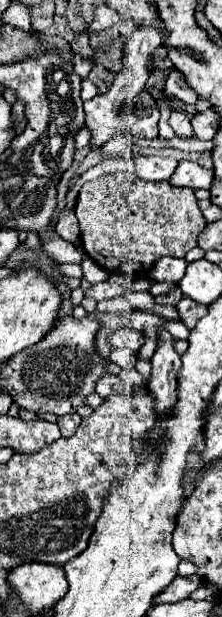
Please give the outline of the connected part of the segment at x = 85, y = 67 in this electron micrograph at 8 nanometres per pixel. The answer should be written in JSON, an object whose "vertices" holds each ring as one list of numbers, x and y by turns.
{"vertices":[[74,52,74,70,78,72,78,76,80,76,80,78,86,78,86,76,90,74,92,66,94,66,94,60,84,58,84,56,80,56,80,54,76,54,76,52]]}

